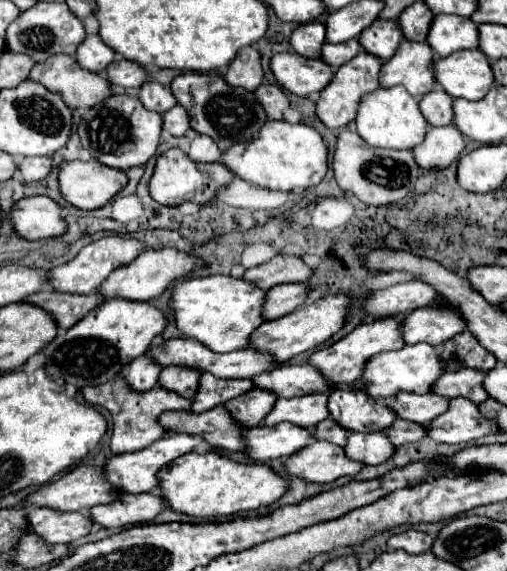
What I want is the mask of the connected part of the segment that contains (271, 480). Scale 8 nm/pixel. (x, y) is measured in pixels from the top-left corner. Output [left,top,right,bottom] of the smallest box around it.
[159,451,289,519]

